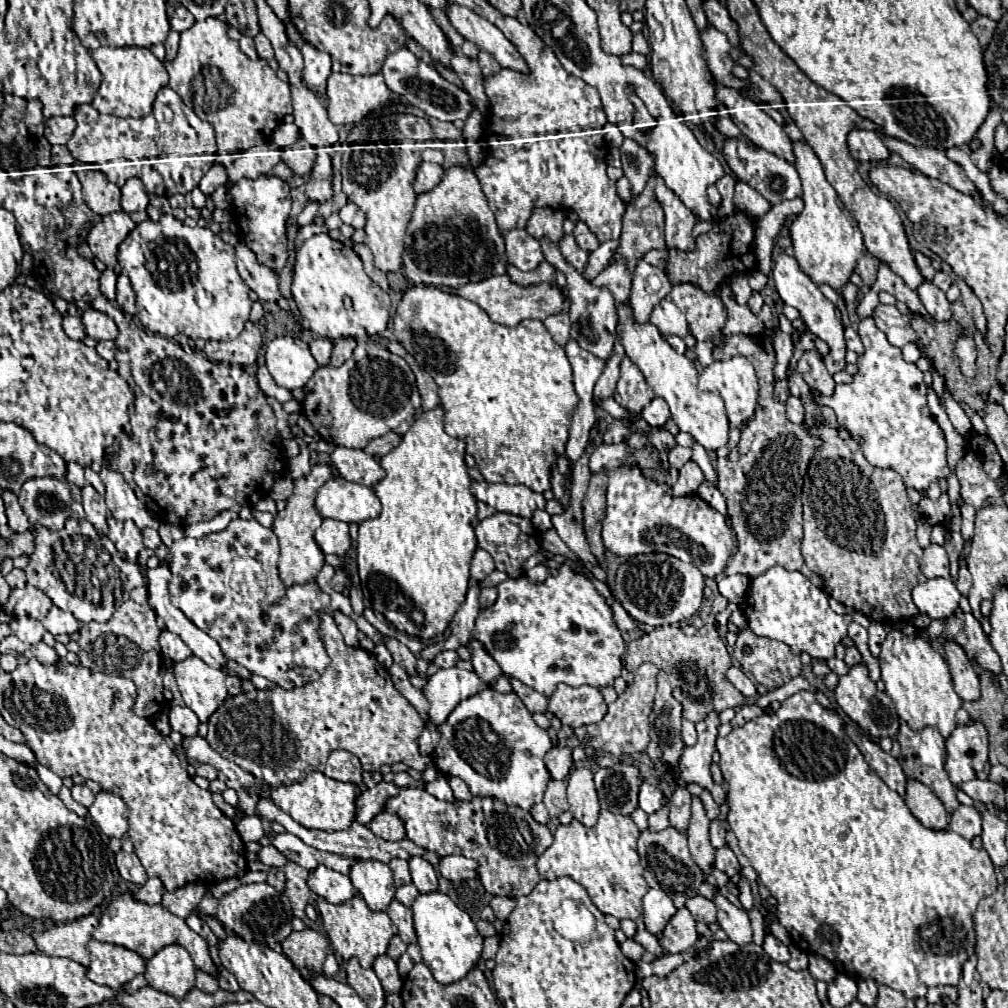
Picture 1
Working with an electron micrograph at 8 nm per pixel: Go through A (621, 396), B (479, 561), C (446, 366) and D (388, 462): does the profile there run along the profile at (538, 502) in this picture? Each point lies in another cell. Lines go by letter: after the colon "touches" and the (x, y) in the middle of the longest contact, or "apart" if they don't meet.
A: apart
B: apart
C: touches (513, 484)
D: touches (471, 491)

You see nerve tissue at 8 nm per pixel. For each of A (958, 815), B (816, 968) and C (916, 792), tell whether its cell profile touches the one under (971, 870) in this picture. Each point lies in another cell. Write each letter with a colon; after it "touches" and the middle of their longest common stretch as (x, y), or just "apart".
A: touches (959, 834)
B: touches (826, 959)
C: touches (918, 819)

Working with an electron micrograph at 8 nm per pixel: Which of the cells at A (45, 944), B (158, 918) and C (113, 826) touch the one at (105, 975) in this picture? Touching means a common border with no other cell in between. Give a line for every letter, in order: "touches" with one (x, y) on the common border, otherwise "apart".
A: touches (89, 952)
B: touches (120, 945)
C: apart

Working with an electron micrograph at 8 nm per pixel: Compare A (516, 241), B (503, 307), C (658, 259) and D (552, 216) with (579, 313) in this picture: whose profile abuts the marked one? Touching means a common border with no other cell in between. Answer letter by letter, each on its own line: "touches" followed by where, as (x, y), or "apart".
A: touches (541, 250)
B: touches (569, 304)
C: apart
D: touches (549, 240)

